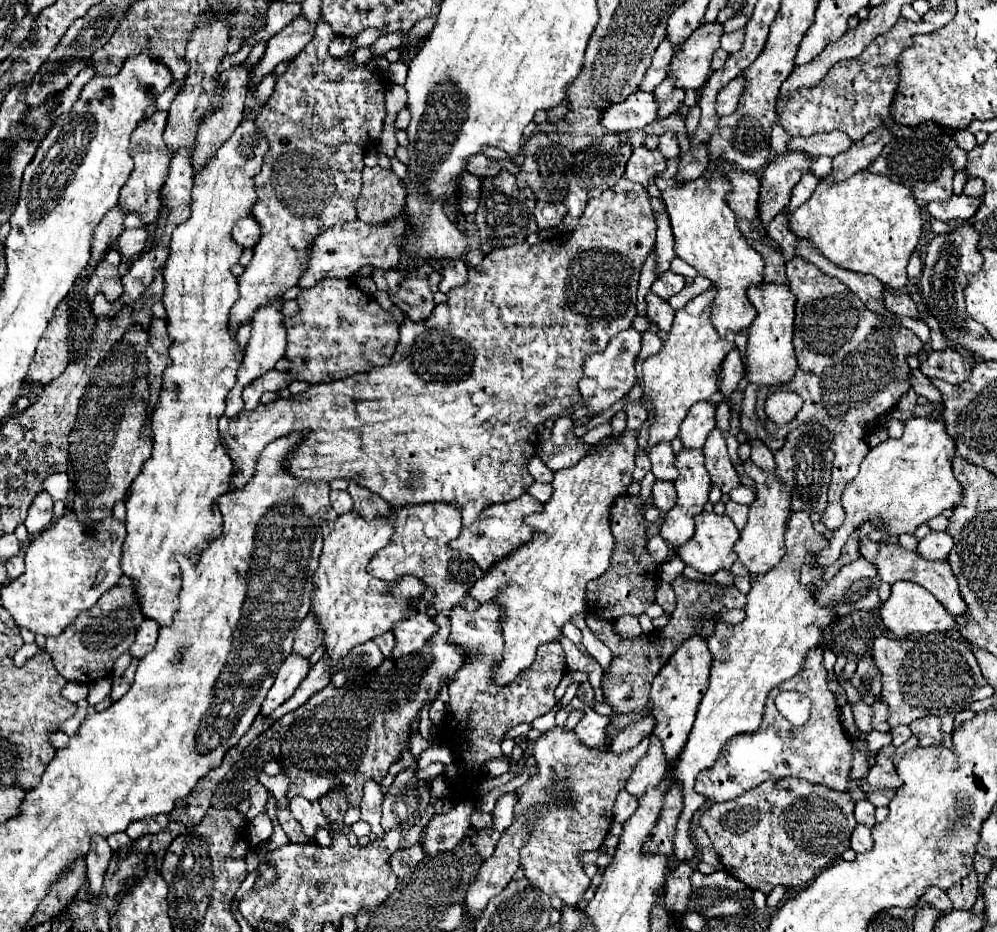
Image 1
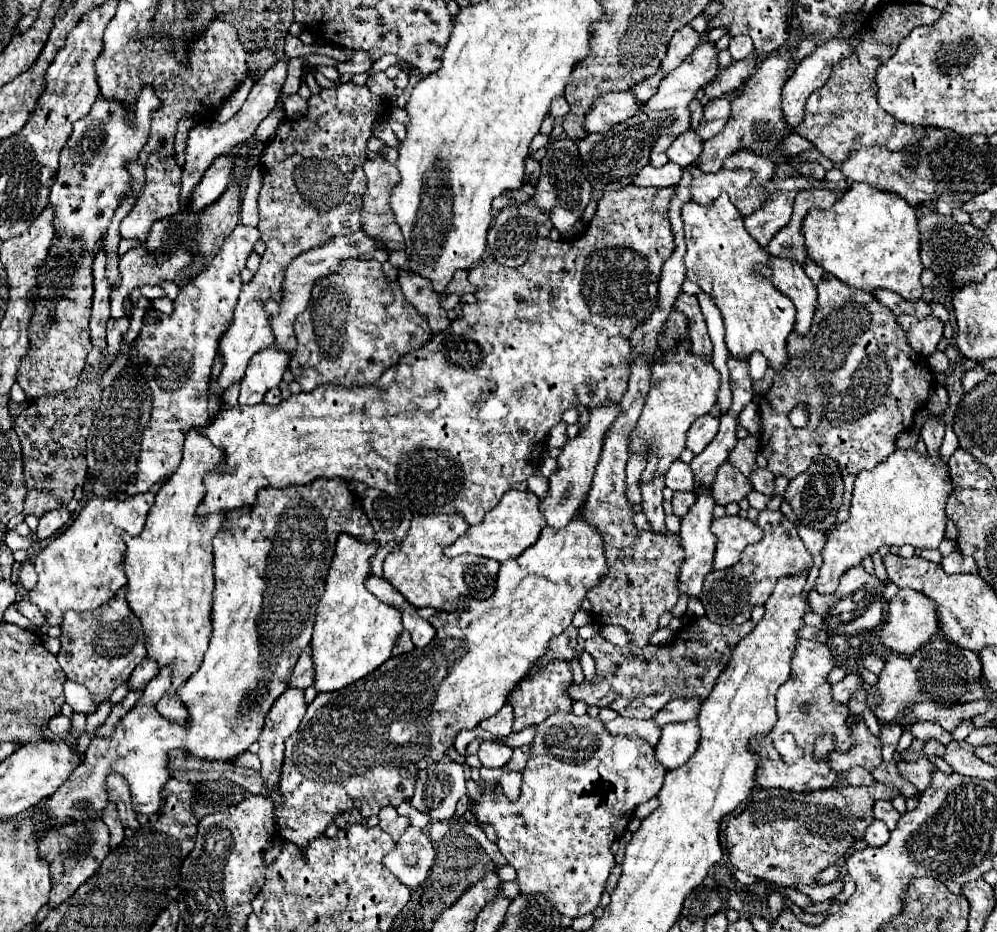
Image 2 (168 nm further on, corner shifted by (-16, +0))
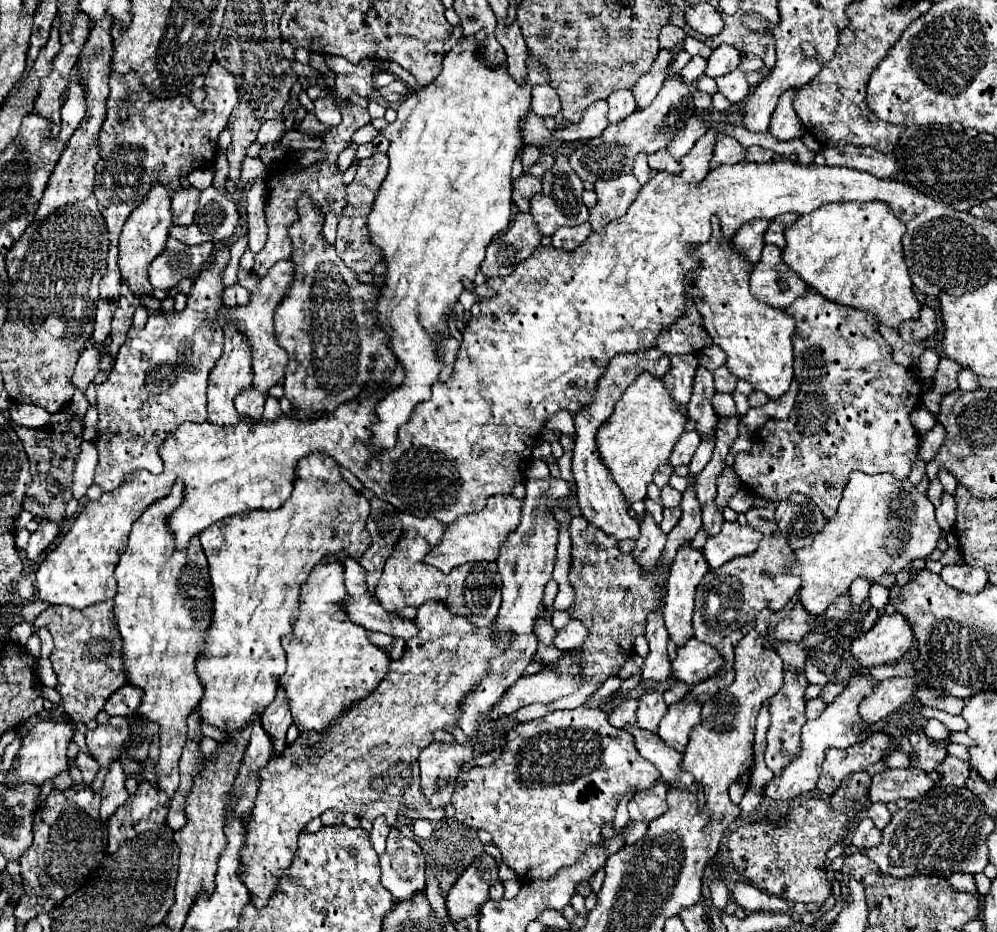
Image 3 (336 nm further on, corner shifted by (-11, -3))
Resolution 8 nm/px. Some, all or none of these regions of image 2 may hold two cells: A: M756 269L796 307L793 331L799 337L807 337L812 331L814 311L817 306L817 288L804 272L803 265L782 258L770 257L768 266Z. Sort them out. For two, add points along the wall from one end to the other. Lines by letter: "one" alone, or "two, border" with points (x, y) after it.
A: one

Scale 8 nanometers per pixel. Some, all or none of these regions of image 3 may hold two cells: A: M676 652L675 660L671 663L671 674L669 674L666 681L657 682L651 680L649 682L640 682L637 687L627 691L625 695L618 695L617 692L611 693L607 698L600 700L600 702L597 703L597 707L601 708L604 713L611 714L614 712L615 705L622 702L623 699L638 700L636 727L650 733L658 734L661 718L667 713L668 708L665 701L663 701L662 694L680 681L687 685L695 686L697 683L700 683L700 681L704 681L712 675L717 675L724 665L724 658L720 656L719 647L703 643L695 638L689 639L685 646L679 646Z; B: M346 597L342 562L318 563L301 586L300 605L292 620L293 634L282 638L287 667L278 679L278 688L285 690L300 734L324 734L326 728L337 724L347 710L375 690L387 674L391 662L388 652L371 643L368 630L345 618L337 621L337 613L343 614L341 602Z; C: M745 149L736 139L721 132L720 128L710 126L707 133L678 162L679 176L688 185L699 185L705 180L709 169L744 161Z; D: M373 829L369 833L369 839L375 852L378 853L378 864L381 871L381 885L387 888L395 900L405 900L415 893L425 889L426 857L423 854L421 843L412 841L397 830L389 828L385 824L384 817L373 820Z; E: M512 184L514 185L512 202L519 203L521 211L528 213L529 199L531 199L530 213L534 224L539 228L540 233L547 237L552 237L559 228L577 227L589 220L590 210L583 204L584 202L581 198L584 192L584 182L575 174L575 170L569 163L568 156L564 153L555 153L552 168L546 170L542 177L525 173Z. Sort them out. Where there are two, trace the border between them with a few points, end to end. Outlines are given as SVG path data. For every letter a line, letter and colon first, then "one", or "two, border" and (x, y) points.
A: two, border (662, 693), (655, 689), (644, 692), (637, 699)
B: one
C: two, border (720, 131), (714, 136), (714, 145), (707, 165), (709, 168)
D: two, border (390, 828), (385, 839), (385, 847), (379, 856)
E: two, border (542, 177), (541, 191), (530, 198)

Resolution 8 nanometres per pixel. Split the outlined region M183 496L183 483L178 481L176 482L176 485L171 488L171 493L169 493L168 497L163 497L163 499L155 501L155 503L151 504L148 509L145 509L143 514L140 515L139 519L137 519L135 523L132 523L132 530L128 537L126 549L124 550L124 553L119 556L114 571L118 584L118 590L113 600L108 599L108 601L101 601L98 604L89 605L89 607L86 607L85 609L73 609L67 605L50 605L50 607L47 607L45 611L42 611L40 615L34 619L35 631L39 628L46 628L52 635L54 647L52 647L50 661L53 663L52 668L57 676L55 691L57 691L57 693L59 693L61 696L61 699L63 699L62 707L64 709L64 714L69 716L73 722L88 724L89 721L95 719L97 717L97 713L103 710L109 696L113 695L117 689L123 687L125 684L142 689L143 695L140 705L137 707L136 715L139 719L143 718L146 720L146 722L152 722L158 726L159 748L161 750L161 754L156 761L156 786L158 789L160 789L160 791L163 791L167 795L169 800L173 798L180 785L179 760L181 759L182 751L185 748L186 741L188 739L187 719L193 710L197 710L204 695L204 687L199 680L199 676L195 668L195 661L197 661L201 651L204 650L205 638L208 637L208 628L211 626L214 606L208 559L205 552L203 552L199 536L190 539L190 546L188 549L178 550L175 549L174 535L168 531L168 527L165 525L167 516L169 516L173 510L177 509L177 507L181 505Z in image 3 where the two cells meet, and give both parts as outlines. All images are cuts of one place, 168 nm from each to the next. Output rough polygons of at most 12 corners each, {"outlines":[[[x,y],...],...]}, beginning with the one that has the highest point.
{"outlines":[[[183,483],[132,523],[113,614],[156,786],[180,785],[212,622],[199,536],[175,549]],[[112,599],[50,605],[55,691],[73,722],[126,684]]]}

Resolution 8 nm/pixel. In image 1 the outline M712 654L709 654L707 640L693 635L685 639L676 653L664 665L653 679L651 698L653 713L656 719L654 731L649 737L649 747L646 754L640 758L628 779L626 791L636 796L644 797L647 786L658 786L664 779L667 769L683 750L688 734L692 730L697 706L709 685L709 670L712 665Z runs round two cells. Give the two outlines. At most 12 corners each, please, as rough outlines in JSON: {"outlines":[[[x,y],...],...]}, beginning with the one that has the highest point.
{"outlines":[[[685,639],[653,679],[652,734],[678,758],[708,689],[707,640]],[[650,734],[648,751],[633,769],[626,791],[643,798],[669,765],[662,741]]]}

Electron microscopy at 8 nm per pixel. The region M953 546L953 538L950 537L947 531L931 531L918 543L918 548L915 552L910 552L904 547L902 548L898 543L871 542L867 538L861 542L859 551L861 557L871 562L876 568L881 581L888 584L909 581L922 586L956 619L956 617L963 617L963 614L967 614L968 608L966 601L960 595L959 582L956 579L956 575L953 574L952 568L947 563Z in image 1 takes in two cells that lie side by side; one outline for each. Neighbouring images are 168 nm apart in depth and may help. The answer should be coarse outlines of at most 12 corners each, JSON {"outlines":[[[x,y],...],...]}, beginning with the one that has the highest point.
{"outlines":[[[931,531],[916,553],[930,562],[947,562],[953,538]],[[861,542],[881,581],[914,582],[954,619],[967,614],[947,562],[898,543]]]}

